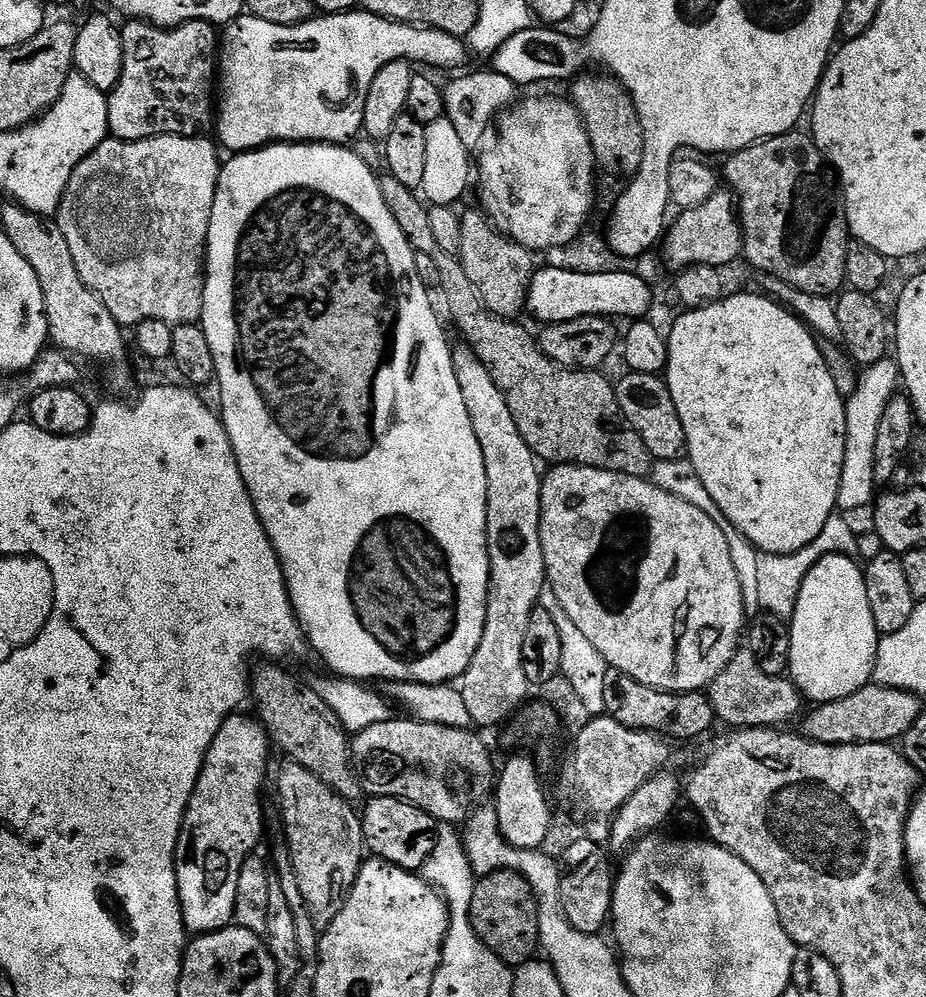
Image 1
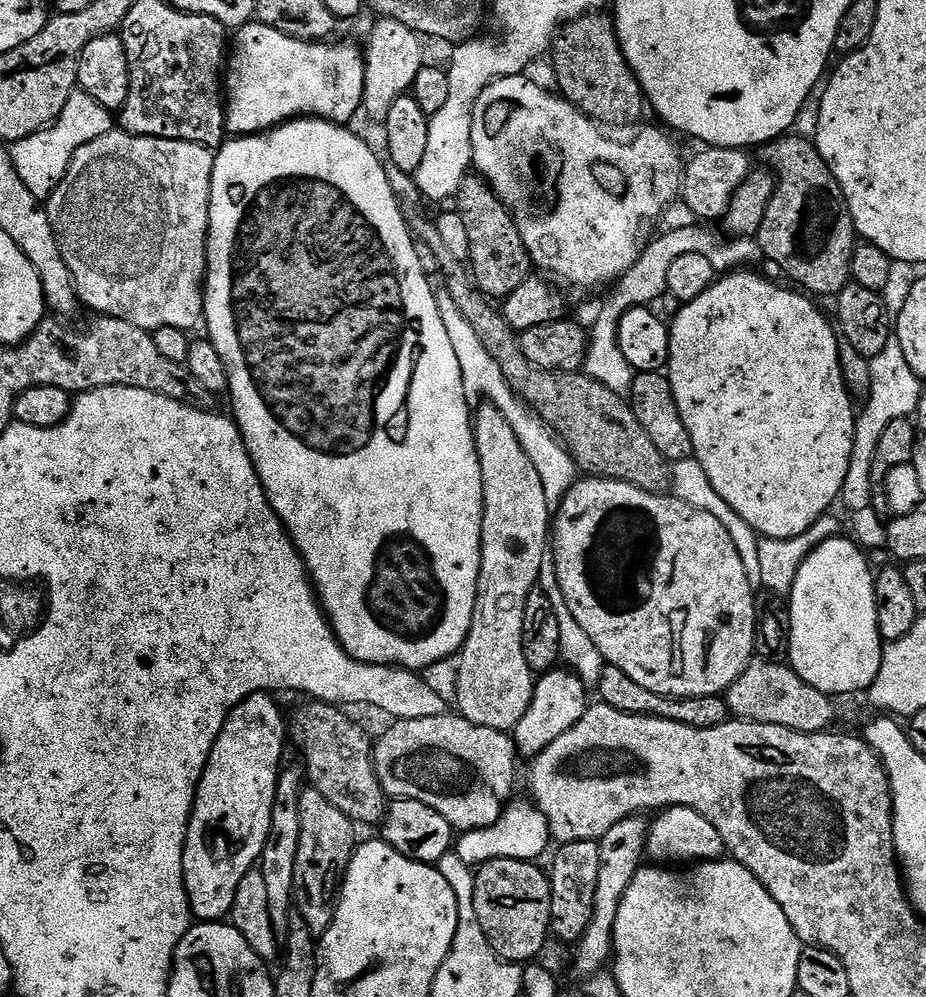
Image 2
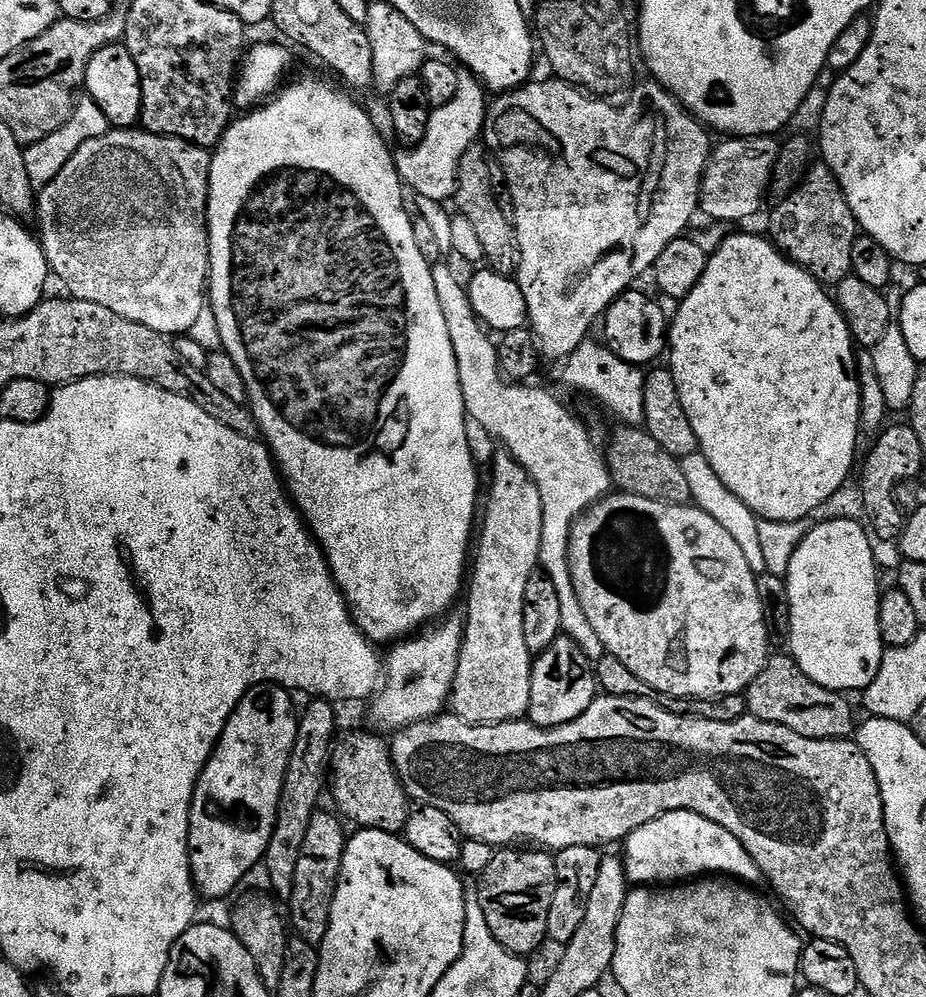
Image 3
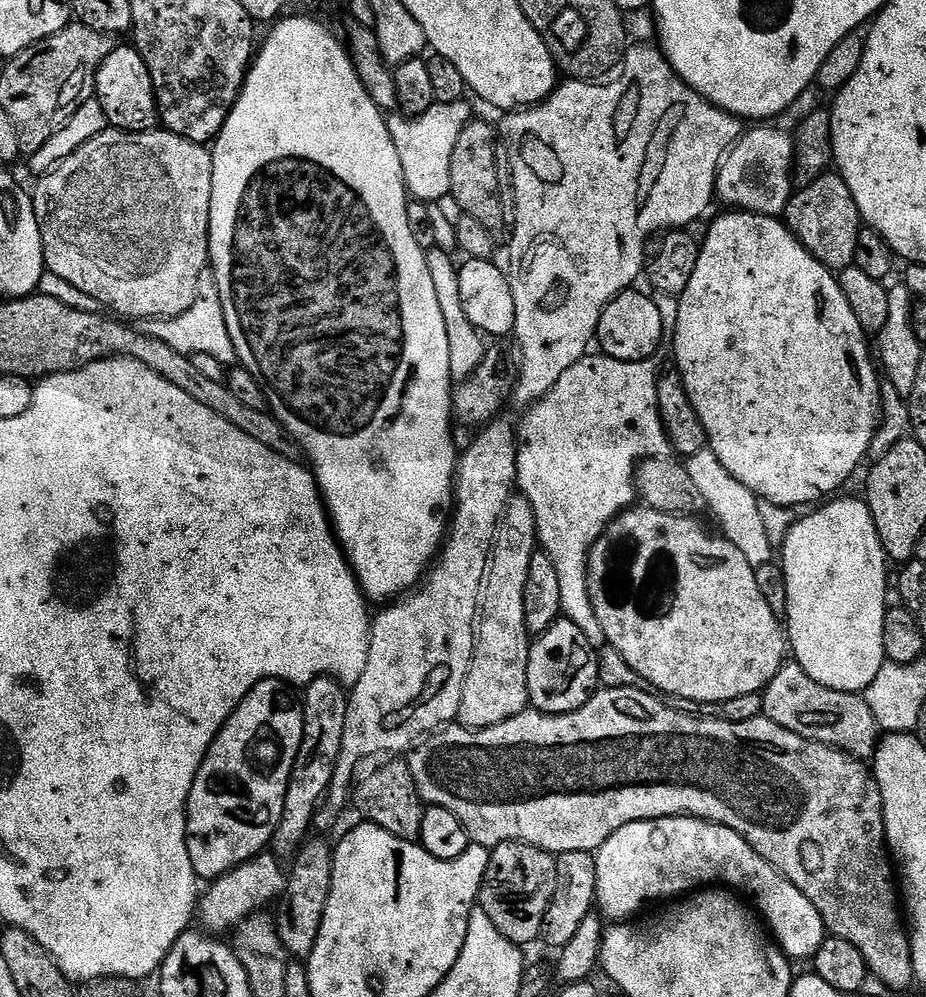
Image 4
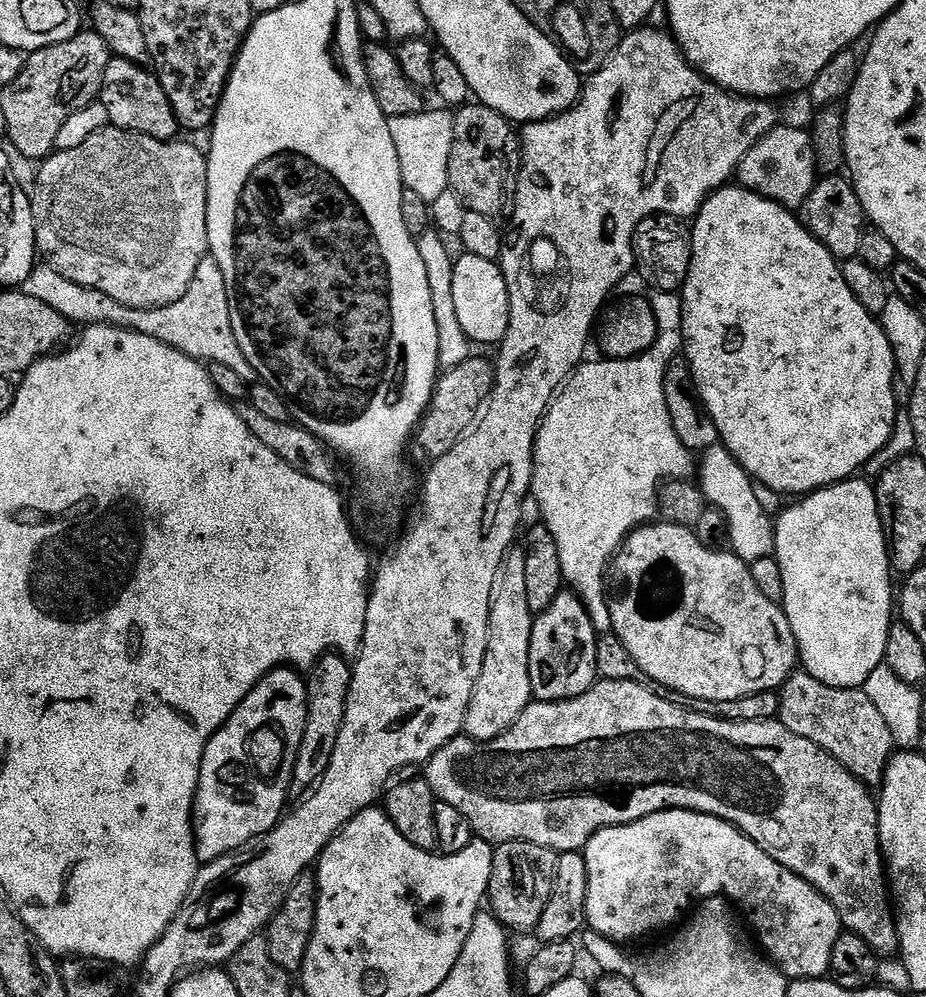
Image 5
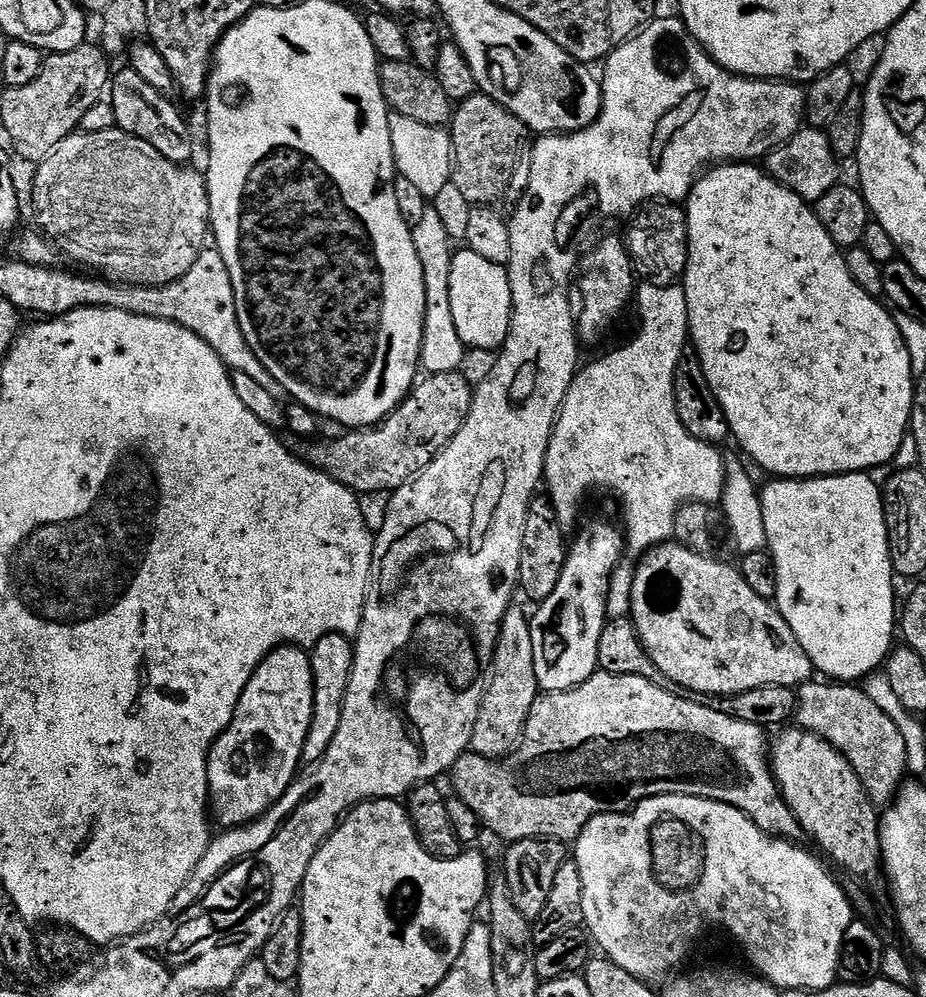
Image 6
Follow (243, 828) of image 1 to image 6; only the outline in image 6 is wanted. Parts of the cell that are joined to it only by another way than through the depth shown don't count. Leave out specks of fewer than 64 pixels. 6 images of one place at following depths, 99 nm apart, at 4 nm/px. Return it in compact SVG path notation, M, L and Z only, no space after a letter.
M303 647L275 648L242 690L230 726L208 755L210 812L221 829L243 828L266 815L302 768L302 746L314 714L311 655Z

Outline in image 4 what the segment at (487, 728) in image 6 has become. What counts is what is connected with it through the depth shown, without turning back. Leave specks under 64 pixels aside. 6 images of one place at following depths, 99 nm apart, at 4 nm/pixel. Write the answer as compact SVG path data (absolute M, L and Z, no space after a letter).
M523 494L513 495L508 508L496 529L496 541L492 543L492 558L488 562L488 574L484 577L484 591L480 597L476 649L470 670L466 674L466 686L462 690L462 706L459 723L466 728L489 728L506 722L529 707L528 698L528 649L530 637L526 630L526 610L522 610L522 598L526 594L526 574L530 574L530 558L538 551L536 519L530 502Z

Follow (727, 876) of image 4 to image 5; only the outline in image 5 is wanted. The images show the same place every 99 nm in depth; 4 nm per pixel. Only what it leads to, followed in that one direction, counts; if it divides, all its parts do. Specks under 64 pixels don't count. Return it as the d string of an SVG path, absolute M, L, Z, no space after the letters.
M671 808L665 812L655 812L646 818L635 820L629 824L619 824L618 826L610 826L609 828L598 830L598 834L594 834L590 838L590 842L582 851L586 858L586 874L590 874L590 886L586 890L586 924L591 931L602 934L607 940L617 942L640 940L643 936L650 935L651 932L660 932L663 928L670 927L675 920L681 919L680 921L683 921L686 914L691 913L701 900L723 898L735 905L742 913L742 916L742 911L744 911L745 917L743 916L743 919L745 921L748 919L752 923L752 928L756 931L757 937L755 936L755 939L758 941L758 944L758 939L760 939L761 945L759 944L759 947L763 949L768 959L788 977L789 981L818 980L829 975L830 958L834 954L834 942L838 942L842 931L838 910L834 910L834 906L818 889L810 886L810 882L806 882L798 874L786 870L786 866L774 862L774 858L770 854L766 854L766 850L758 847L745 832L739 832L730 822L710 814L691 812L685 808Z

